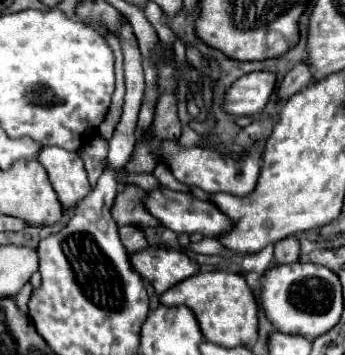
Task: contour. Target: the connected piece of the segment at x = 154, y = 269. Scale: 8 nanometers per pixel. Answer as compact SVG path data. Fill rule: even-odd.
M146 247L130 253L130 265L138 275L152 283L156 295L162 295L176 283L198 273L198 265L192 263L184 251L158 247Z

